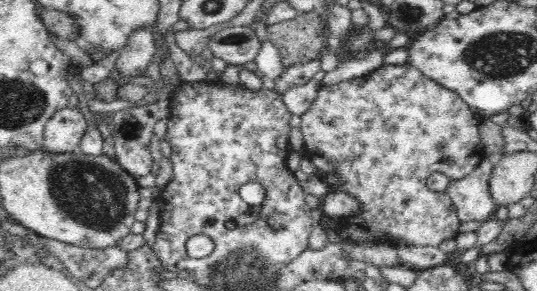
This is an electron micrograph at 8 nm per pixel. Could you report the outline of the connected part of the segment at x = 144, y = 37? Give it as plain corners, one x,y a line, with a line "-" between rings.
137,29
121,50
115,61
115,68
122,76
132,78
146,72
154,58
156,43
154,33
148,29

